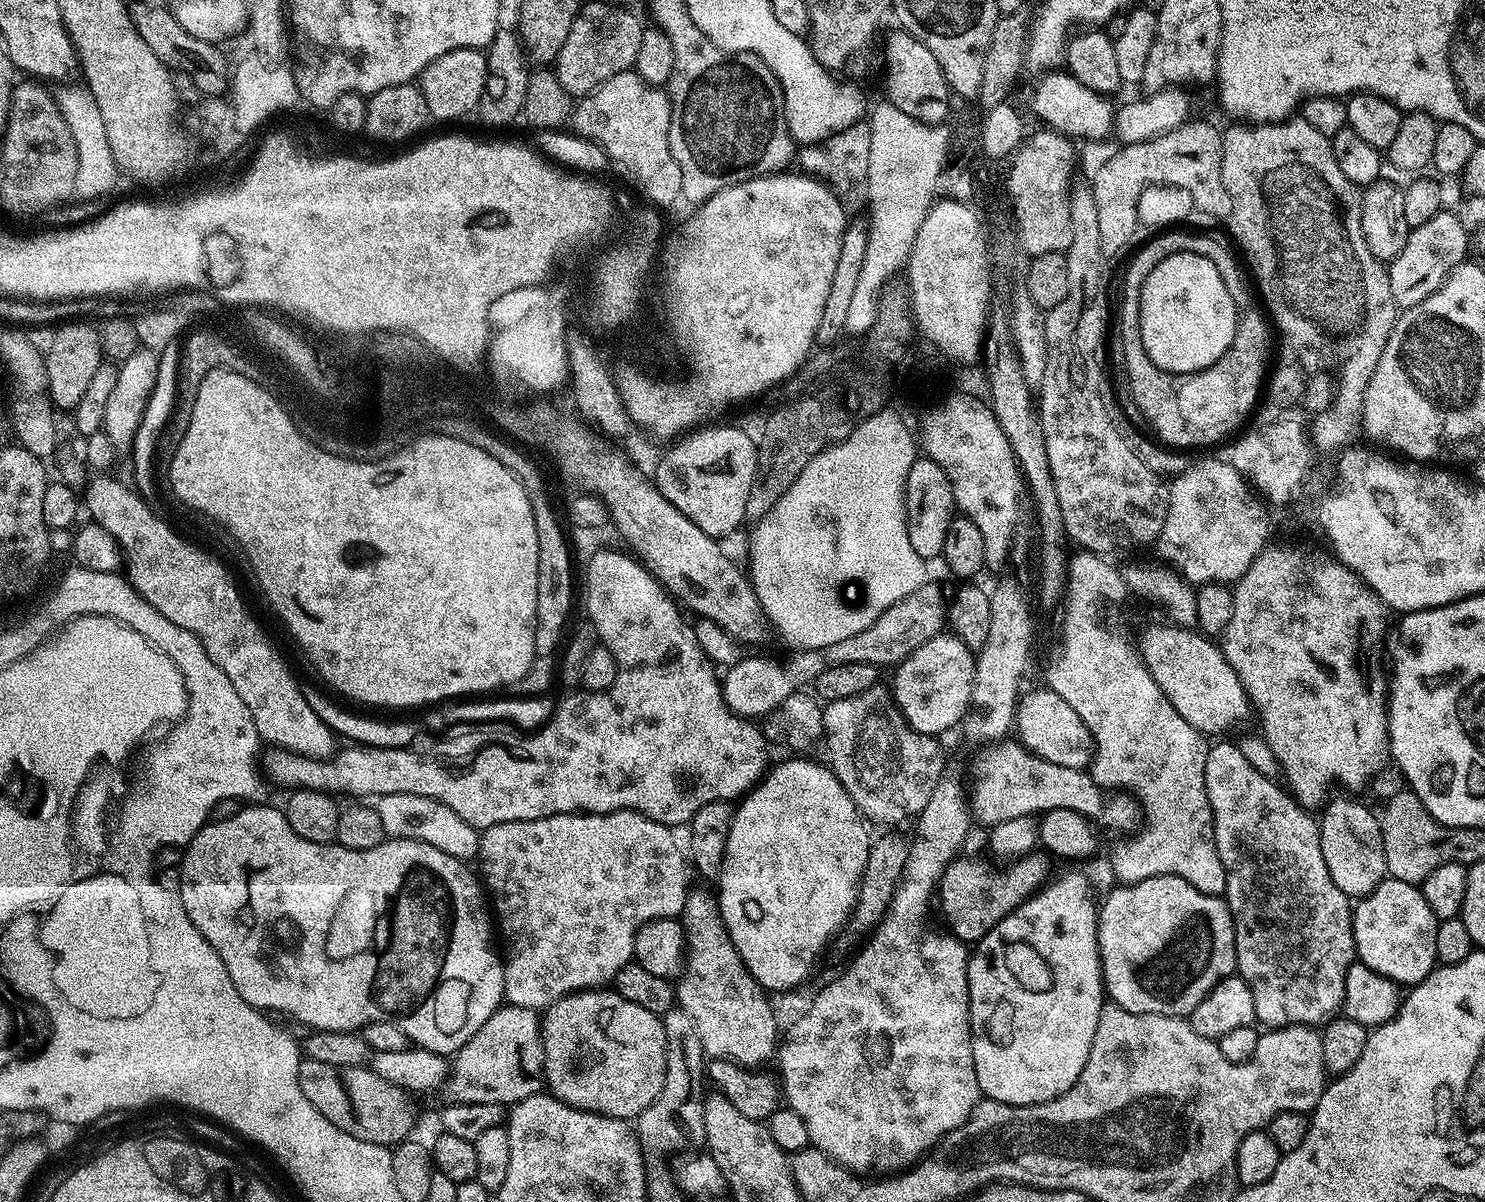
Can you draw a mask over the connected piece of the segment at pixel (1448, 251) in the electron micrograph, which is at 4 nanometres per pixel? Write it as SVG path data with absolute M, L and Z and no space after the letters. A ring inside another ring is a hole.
M1442 210L1430 218L1430 222L1422 222L1422 226L1411 229L1406 238L1406 246L1402 246L1402 254L1398 254L1387 265L1390 278L1390 294L1394 294L1397 309L1418 306L1430 294L1437 292L1459 264L1465 263L1468 252L1468 232L1464 224L1449 210Z

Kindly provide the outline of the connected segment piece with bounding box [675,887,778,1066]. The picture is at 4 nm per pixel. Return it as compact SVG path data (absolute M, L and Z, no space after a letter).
M693 887L689 891L682 913L684 925L684 970L675 985L678 1007L686 1010L698 1030L698 1038L702 1038L705 1057L718 1060L733 1060L745 1066L760 1066L763 1060L773 1059L778 1048L778 1032L776 1036L776 1012L772 1009L769 993L756 981L754 974L746 970L746 962L738 954L734 942L730 938L730 930L726 930L726 922L720 913L720 902L702 889Z

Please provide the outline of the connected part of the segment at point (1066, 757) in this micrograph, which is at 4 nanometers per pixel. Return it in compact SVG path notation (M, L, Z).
M1025 691L1020 697L1020 703L1016 705L1014 732L1019 743L1034 754L1046 758L1046 762L1081 770L1087 769L1094 756L1094 743L1090 730L1084 725L1082 718L1074 714L1071 706L1066 706L1066 702L1057 692L1043 691Z

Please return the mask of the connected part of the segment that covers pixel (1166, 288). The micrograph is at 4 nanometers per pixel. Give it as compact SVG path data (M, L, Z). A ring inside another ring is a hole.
M1176 251L1164 258L1155 266L1140 290L1140 335L1138 344L1144 347L1147 363L1158 366L1164 372L1197 372L1208 368L1234 342L1238 333L1236 326L1238 302L1230 298L1230 290L1226 290L1226 282L1222 282L1222 274L1218 274L1218 266L1198 253Z

